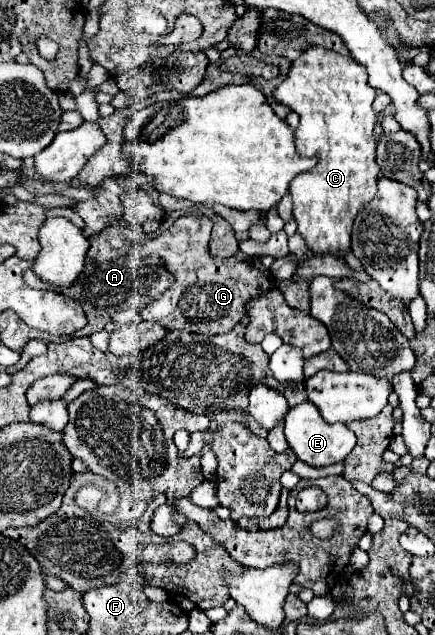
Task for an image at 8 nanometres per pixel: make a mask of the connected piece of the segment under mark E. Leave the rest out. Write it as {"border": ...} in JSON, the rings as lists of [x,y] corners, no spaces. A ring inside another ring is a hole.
{"border":[[[312,402],[298,404],[296,408],[290,408],[286,414],[286,442],[296,452],[300,460],[304,460],[310,466],[328,466],[342,462],[354,448],[356,436],[346,428],[346,424],[328,424],[322,420],[318,408]]]}

